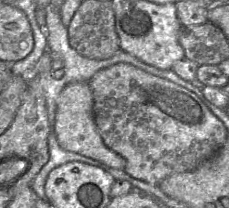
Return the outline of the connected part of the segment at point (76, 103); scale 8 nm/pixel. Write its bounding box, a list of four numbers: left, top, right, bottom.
[55,82,126,171]

